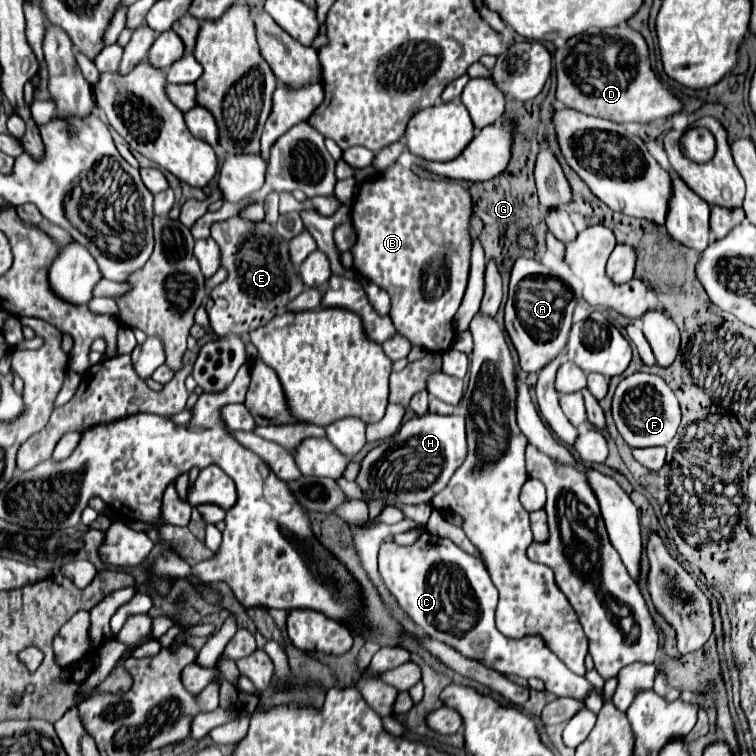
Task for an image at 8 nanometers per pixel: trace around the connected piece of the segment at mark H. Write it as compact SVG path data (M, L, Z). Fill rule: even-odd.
M426 414L410 418L400 430L386 442L374 446L362 460L356 484L362 488L362 502L370 504L370 498L380 498L384 508L392 506L392 496L402 504L430 502L450 480L452 472L464 462L466 436L462 416L438 416Z

